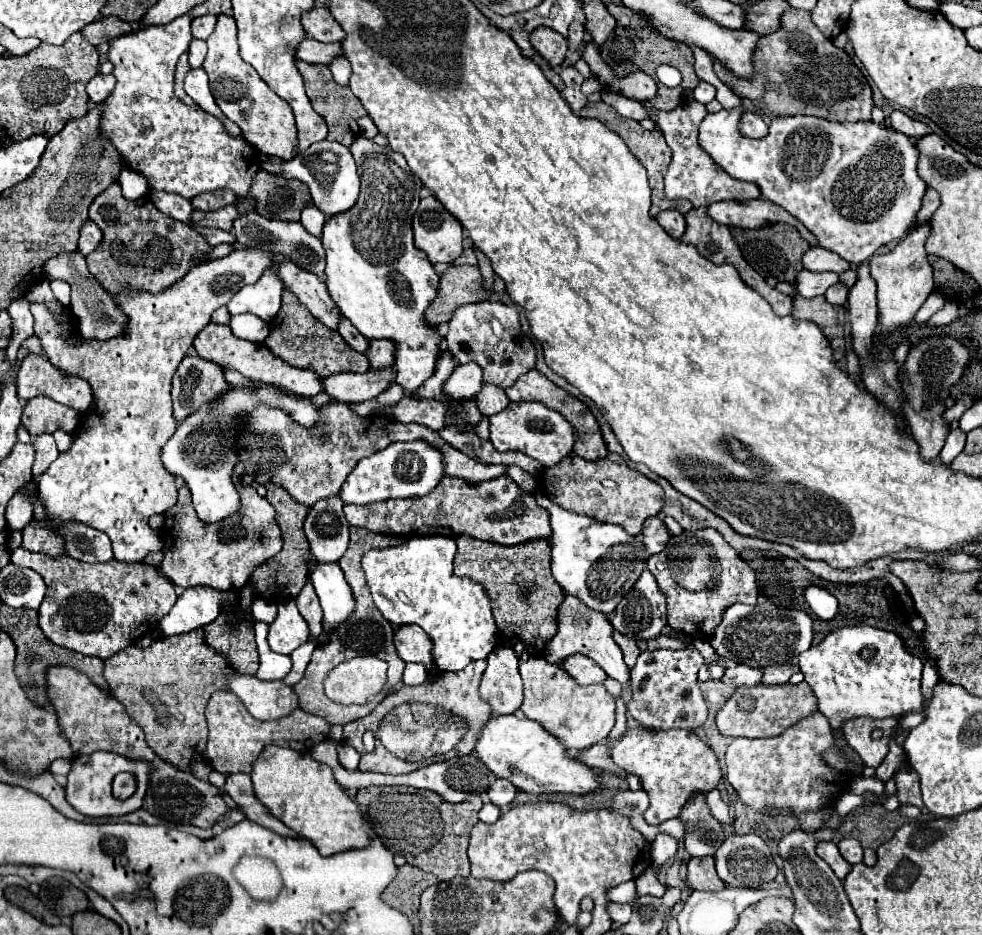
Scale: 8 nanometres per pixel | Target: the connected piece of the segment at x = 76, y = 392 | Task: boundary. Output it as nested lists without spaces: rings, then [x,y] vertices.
[[[28,354],[22,362],[20,362],[20,368],[18,368],[18,376],[16,376],[16,388],[18,388],[18,398],[20,400],[30,400],[34,396],[46,396],[46,398],[52,398],[54,402],[60,402],[60,404],[66,404],[78,412],[86,410],[92,402],[92,390],[90,390],[90,384],[84,382],[82,378],[76,378],[76,376],[70,376],[62,370],[58,370],[56,366],[52,366],[52,362],[42,356],[42,354]]]

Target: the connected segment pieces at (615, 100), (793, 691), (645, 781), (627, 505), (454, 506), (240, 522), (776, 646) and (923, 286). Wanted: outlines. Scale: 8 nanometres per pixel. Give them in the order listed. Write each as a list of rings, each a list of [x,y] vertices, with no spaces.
[[[606,90],[602,92],[602,100],[608,102],[612,108],[616,108],[616,112],[620,112],[626,118],[632,118],[638,122],[644,120],[646,116],[654,118],[658,128],[664,132],[664,138],[666,138],[668,146],[672,148],[672,162],[664,176],[666,198],[686,198],[692,202],[694,208],[700,208],[700,206],[708,206],[708,204],[720,202],[720,200],[746,202],[746,200],[754,200],[760,196],[758,186],[754,186],[752,182],[742,182],[742,180],[730,178],[730,174],[726,174],[720,166],[714,166],[714,160],[704,150],[700,150],[698,126],[700,126],[702,118],[708,114],[704,104],[692,100],[692,102],[682,102],[676,110],[670,110],[670,112],[654,112],[654,110],[648,110],[646,106],[642,106],[638,100],[630,100],[626,96],[606,92]]]
[[[802,682],[798,686],[792,686],[792,684],[773,686],[759,684],[748,688],[742,686],[732,694],[732,698],[718,712],[716,725],[724,736],[752,739],[770,738],[770,736],[782,734],[786,728],[794,726],[796,722],[806,718],[806,714],[812,714],[816,710],[818,710],[818,698],[814,696],[814,692],[810,690],[810,686],[806,682]]]
[[[628,730],[612,746],[612,760],[624,772],[636,774],[642,780],[643,789],[648,792],[649,807],[644,819],[651,825],[658,825],[676,818],[680,808],[686,804],[688,796],[698,788],[710,792],[718,786],[722,772],[712,748],[702,744],[702,740],[688,730],[668,730],[668,732],[646,732]]]
[[[572,452],[562,458],[558,466],[546,468],[542,472],[542,476],[538,478],[538,490],[546,494],[556,506],[562,506],[568,512],[590,516],[598,522],[618,524],[632,536],[638,536],[642,530],[642,522],[650,516],[656,516],[664,504],[664,490],[660,488],[660,484],[628,468],[624,458],[614,452],[608,452],[606,458],[598,458],[594,462],[586,462]]]
[[[446,476],[440,484],[422,498],[402,498],[374,502],[368,506],[344,506],[348,524],[390,536],[458,536],[470,534],[472,538],[514,546],[532,538],[550,538],[548,512],[540,508],[532,494],[518,488],[510,476],[470,484],[462,478]]]
[[[238,482],[236,486],[240,494],[238,510],[230,514],[230,518],[224,518],[222,522],[214,524],[202,522],[196,516],[186,484],[178,490],[178,502],[164,514],[166,522],[160,528],[160,534],[164,538],[164,560],[160,564],[160,570],[176,586],[210,586],[216,590],[240,590],[248,582],[254,568],[262,566],[266,560],[270,560],[282,550],[282,536],[274,520],[274,508],[262,496],[258,496],[254,486],[246,486],[242,482]]]
[[[772,602],[756,606],[734,604],[726,608],[720,626],[714,630],[710,638],[710,644],[722,658],[748,664],[754,668],[766,668],[774,664],[784,664],[808,650],[812,646],[812,636],[812,618],[802,610],[780,608]]]
[[[928,224],[912,228],[906,238],[902,238],[896,248],[888,254],[874,256],[870,260],[872,278],[878,284],[878,328],[880,332],[894,332],[902,326],[912,324],[916,312],[932,294],[932,268],[926,260],[924,242],[928,238]]]

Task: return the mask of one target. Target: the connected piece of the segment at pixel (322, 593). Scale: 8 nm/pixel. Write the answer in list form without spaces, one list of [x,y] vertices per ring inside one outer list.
[[[318,564],[312,572],[312,584],[320,598],[320,606],[324,610],[322,618],[322,634],[316,638],[316,646],[322,646],[330,638],[330,630],[336,630],[350,614],[354,612],[354,594],[350,590],[350,584],[346,582],[340,566],[334,564]]]

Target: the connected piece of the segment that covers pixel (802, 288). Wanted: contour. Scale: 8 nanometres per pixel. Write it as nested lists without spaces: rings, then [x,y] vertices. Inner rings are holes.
[[[802,270],[796,278],[798,282],[798,294],[802,294],[804,298],[814,298],[814,296],[822,296],[832,284],[838,282],[838,274],[814,274],[808,270]]]

